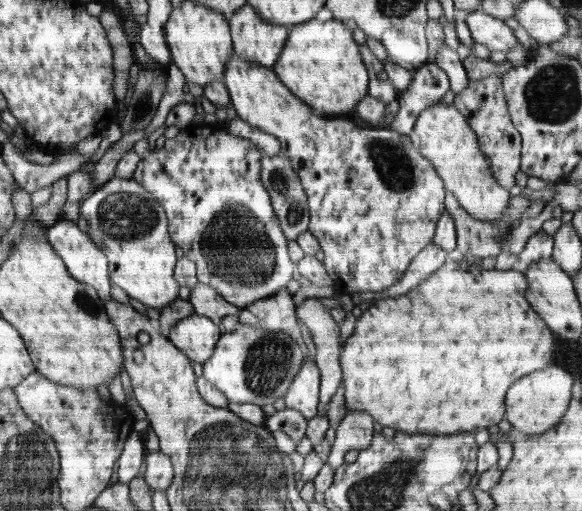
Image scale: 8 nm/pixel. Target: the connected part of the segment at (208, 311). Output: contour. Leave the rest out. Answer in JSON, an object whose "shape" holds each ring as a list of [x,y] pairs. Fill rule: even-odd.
{"shape":[[[199,281],[190,291],[188,300],[193,304],[195,314],[212,319],[218,326],[221,325],[224,317],[238,315],[241,310],[236,305],[225,301],[213,287]]]}

